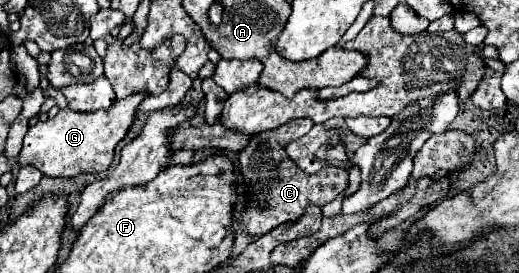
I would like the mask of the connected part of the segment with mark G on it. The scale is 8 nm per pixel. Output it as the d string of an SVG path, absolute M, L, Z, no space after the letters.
M133 94L125 100L115 100L109 110L97 110L93 114L77 114L73 110L61 110L55 118L37 122L23 138L19 152L19 166L35 166L51 178L71 178L81 172L103 172L113 160L113 150L121 142L133 122L133 114L145 94Z

